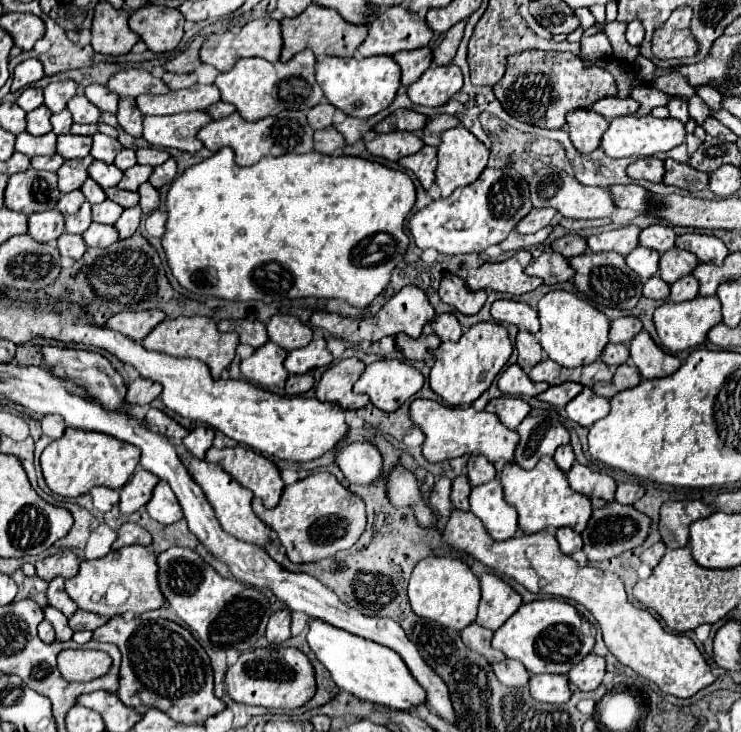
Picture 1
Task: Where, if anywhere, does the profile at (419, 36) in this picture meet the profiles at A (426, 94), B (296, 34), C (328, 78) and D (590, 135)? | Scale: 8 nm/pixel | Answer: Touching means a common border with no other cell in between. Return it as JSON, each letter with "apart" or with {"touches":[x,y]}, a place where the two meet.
{"A":"apart","B":{"touches":[364,38]},"C":{"touches":[378,55]},"D":"apart"}

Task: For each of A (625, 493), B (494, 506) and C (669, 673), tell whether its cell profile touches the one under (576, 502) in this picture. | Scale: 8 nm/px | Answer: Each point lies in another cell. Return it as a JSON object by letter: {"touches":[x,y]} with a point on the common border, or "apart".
{"A":"apart","B":{"touches":[509,503]},"C":{"touches":[534,532]}}

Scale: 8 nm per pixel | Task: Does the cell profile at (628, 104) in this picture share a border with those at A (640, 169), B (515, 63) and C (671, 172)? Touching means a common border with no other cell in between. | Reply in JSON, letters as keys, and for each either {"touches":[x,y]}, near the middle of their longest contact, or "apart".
{"A":"apart","B":{"touches":[602,98]},"C":"apart"}

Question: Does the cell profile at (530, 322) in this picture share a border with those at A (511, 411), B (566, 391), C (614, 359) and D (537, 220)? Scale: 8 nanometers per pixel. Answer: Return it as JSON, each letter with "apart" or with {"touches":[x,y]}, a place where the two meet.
{"A":"apart","B":"apart","C":"apart","D":"apart"}

